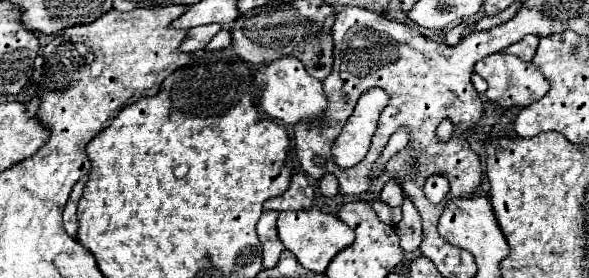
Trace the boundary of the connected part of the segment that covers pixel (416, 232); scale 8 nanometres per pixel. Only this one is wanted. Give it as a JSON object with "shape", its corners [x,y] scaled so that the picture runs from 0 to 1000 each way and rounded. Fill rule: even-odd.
{"shape":[[[688,709],[684,723],[684,795],[671,817],[677,860],[681,860],[681,888],[688,896],[708,896],[715,874],[715,781],[705,752],[705,737]]]}

